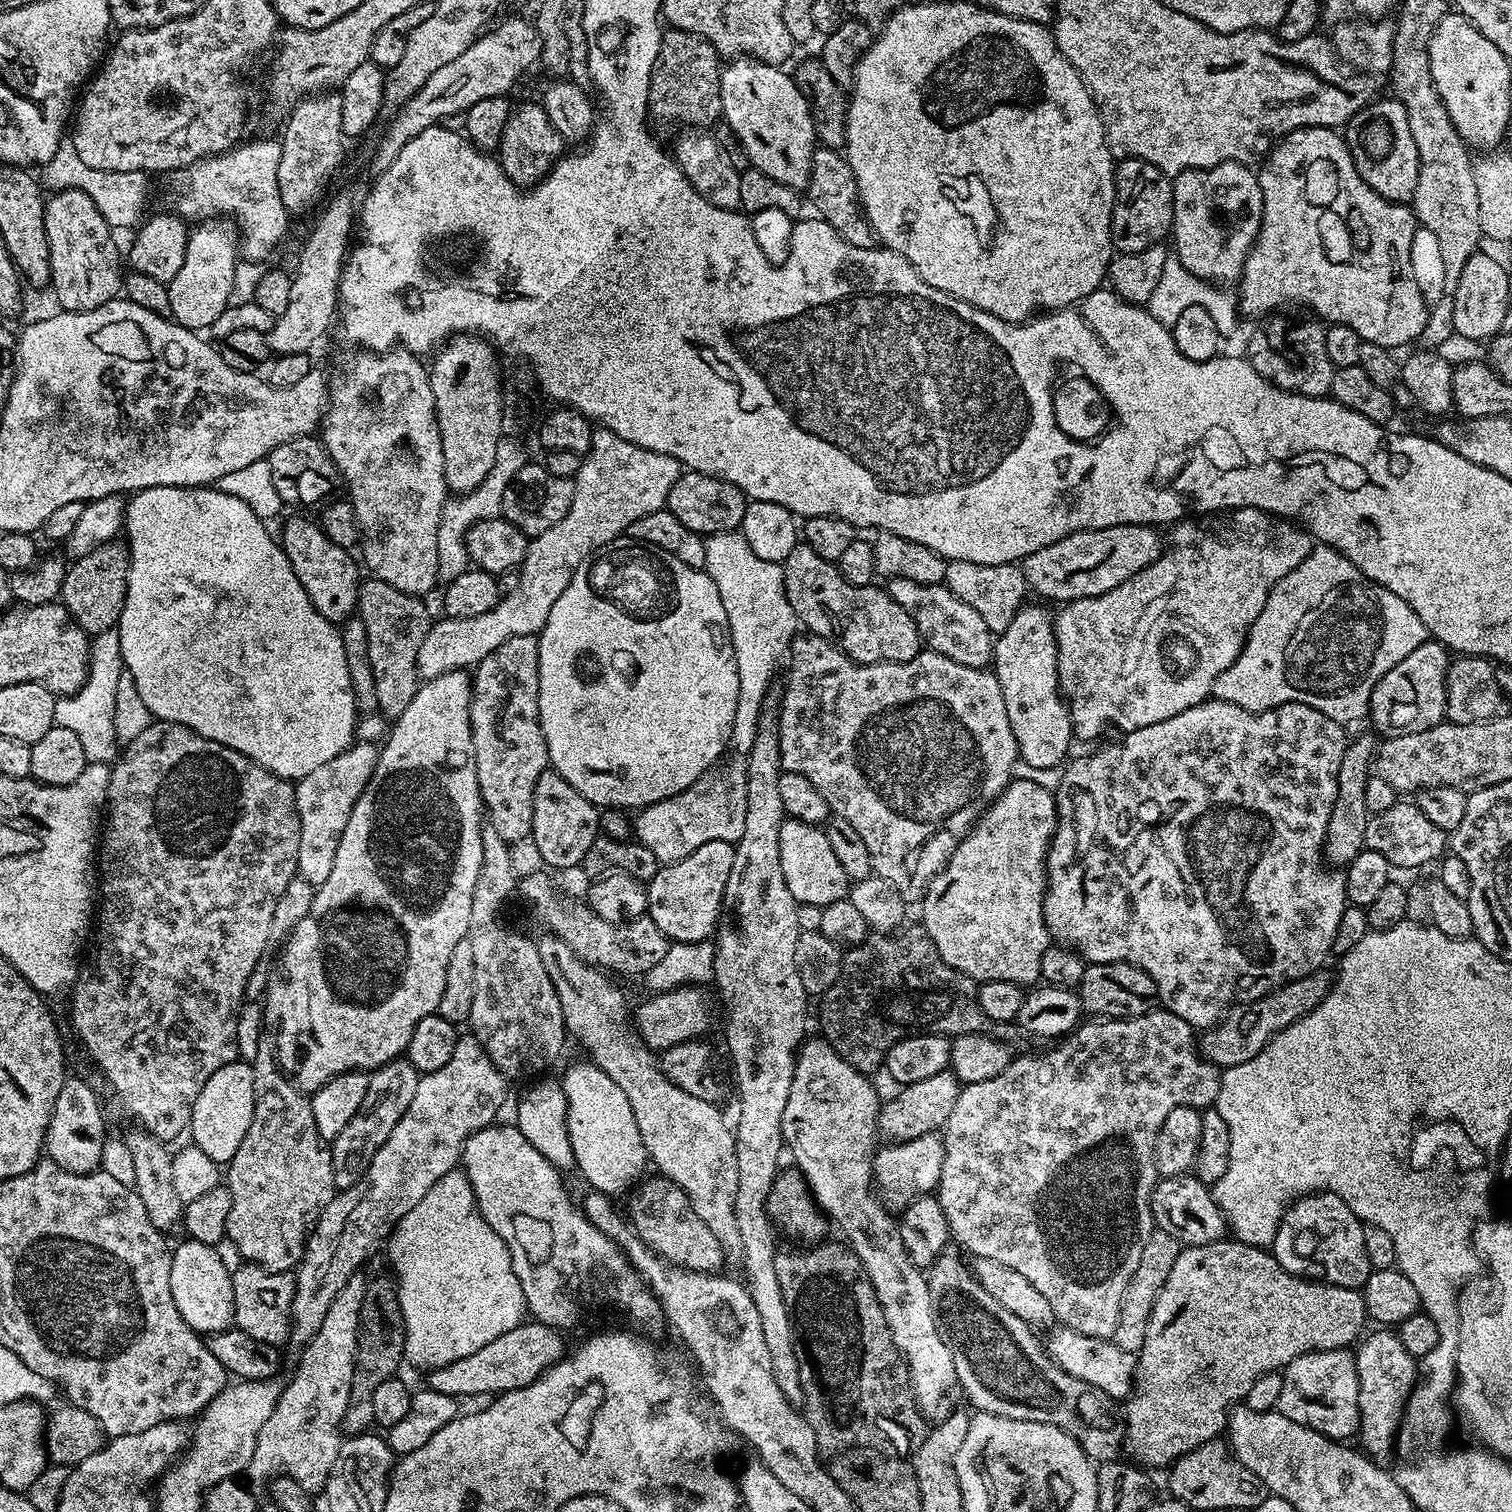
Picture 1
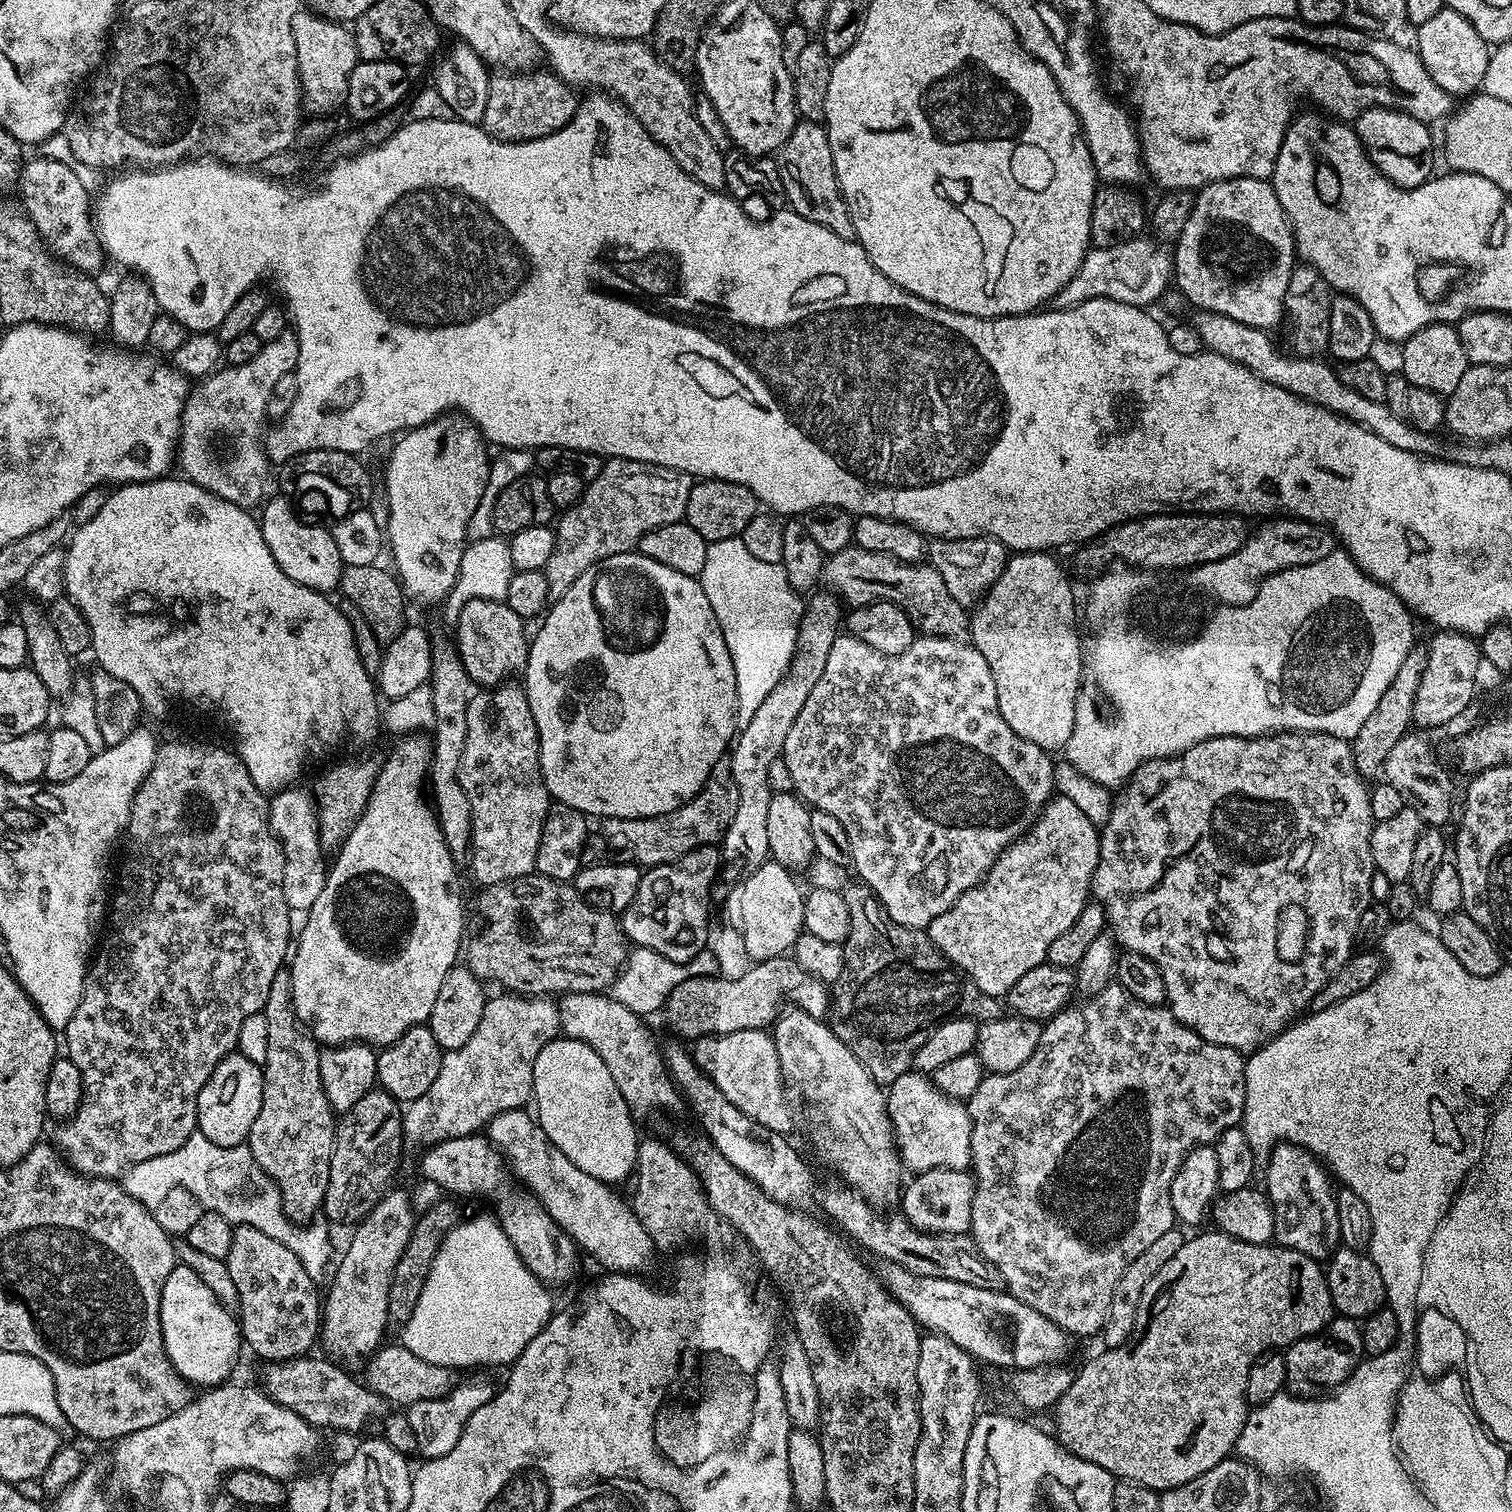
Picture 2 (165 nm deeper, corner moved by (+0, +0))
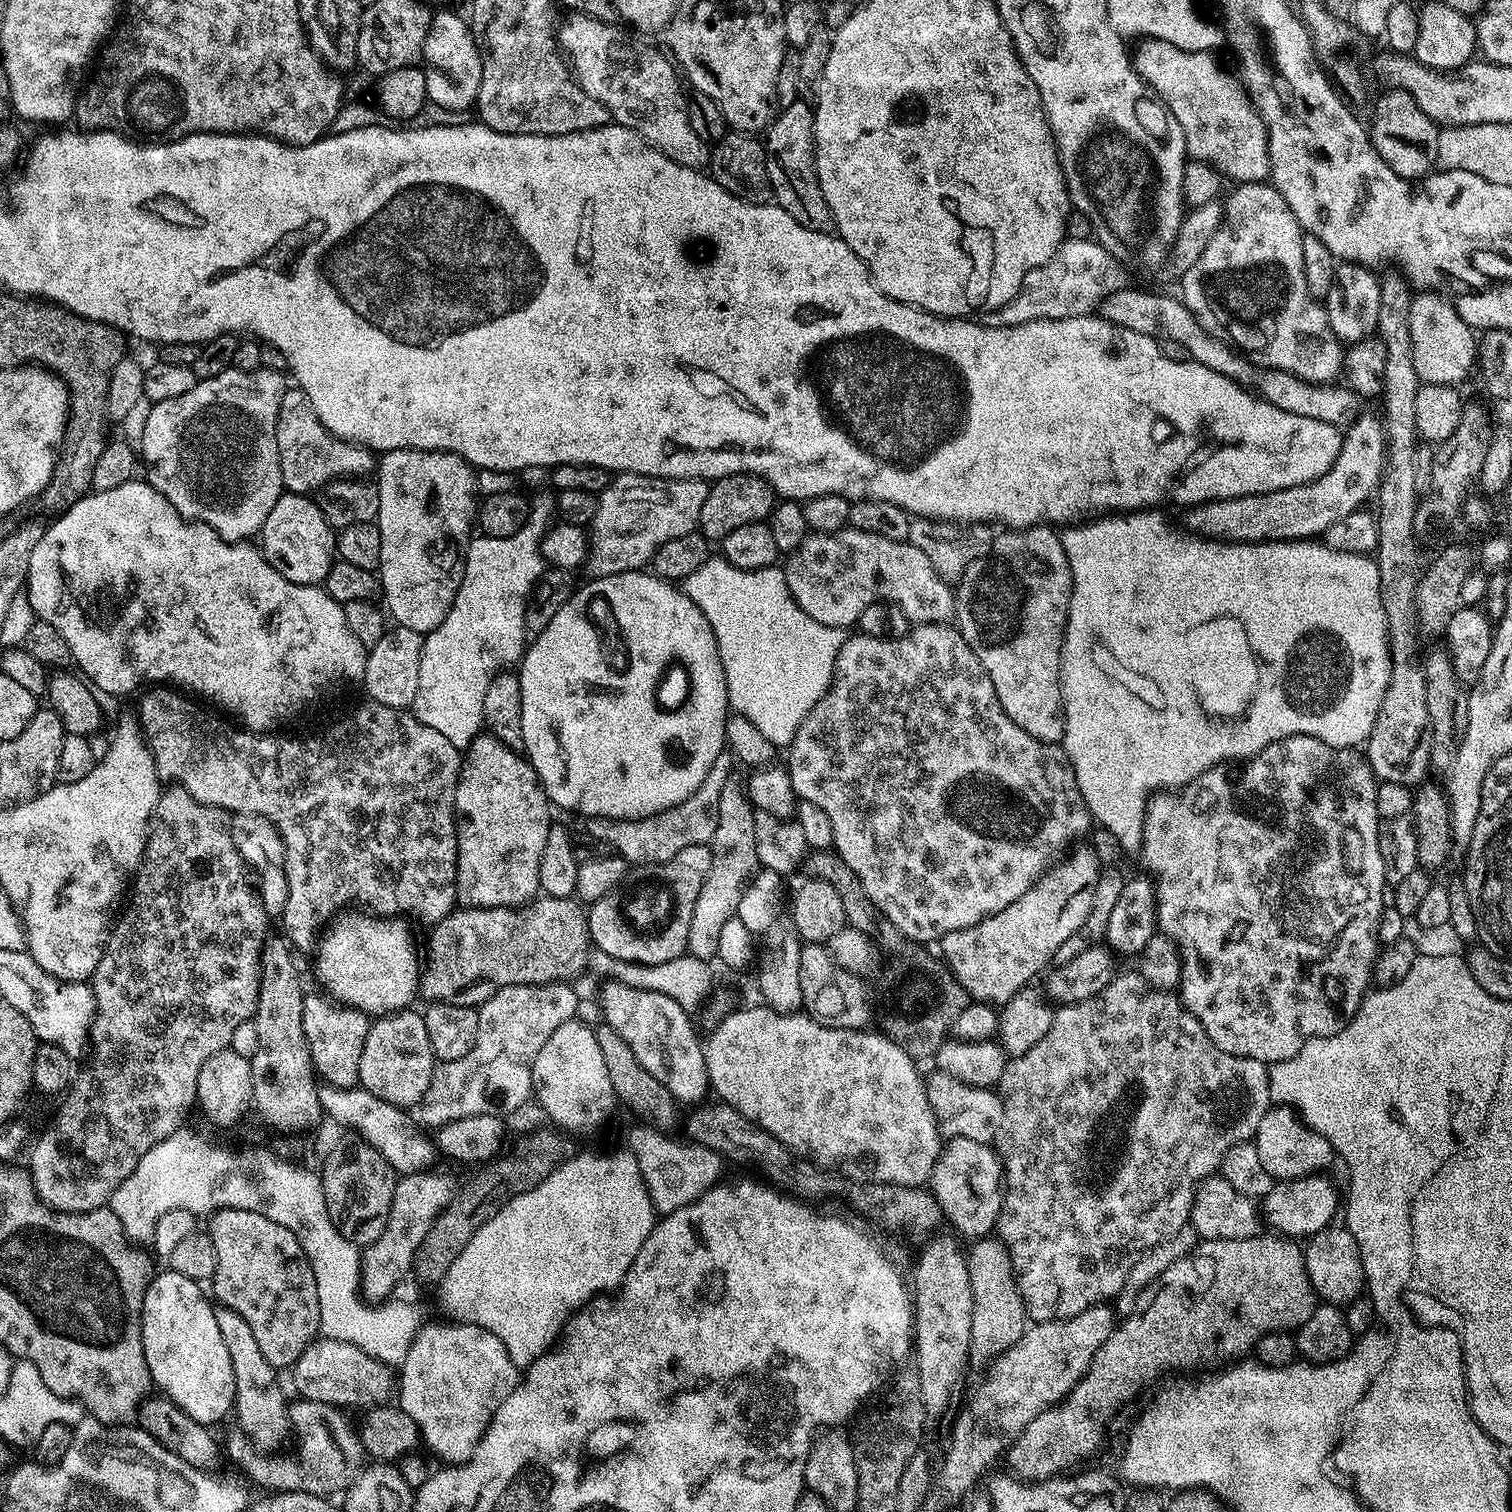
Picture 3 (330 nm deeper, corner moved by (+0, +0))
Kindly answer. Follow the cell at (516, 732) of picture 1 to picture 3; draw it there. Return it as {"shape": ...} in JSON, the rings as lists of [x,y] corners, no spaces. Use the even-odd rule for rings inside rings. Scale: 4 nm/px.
{"shape":[[[487,734],[473,740],[460,765],[456,787],[456,902],[460,908],[517,909],[537,899],[542,850],[546,850],[546,834],[550,834],[554,823],[551,811],[553,809],[538,774],[523,755]]]}

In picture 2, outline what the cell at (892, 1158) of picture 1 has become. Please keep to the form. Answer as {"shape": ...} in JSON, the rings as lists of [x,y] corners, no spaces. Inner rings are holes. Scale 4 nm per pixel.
{"shape":[[[915,1070],[901,1072],[892,1084],[887,1085],[886,1093],[896,1150],[909,1173],[935,1168],[967,1169],[971,1165],[972,1119],[967,1103],[942,1094],[925,1073]]]}

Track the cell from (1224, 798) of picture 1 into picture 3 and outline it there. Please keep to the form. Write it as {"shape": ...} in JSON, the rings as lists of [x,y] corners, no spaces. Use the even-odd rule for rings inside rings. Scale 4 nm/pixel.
{"shape":[[[1287,736],[1266,746],[1257,756],[1243,761],[1242,766],[1232,762],[1217,764],[1179,794],[1157,795],[1148,805],[1144,816],[1142,857],[1148,863],[1147,871],[1156,872],[1159,931],[1180,947],[1182,978],[1178,995],[1188,1012],[1198,1018],[1210,1042],[1214,1042],[1218,1050],[1226,1050],[1226,1054],[1248,1056],[1269,1066],[1294,1058],[1294,1054],[1298,1054],[1298,1050],[1302,1050],[1305,1042],[1313,1036],[1333,1036],[1335,1032],[1341,1032],[1370,991],[1378,959],[1378,922],[1385,910],[1382,890],[1386,881],[1382,850],[1378,846],[1382,823],[1376,805],[1378,781],[1367,759],[1358,753],[1350,748],[1326,746],[1326,742],[1313,736]],[[1299,840],[1308,847],[1304,852],[1308,861],[1301,868]]]}

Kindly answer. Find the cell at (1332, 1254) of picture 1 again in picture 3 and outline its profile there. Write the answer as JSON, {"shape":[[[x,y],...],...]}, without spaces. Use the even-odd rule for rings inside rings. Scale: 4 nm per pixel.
{"shape":[[[1273,1106],[1258,1122],[1254,1137],[1262,1166],[1270,1170],[1273,1178],[1291,1178],[1294,1176],[1311,1176],[1320,1174],[1331,1165],[1334,1155],[1332,1143],[1322,1134],[1309,1128],[1299,1112],[1288,1106]]]}

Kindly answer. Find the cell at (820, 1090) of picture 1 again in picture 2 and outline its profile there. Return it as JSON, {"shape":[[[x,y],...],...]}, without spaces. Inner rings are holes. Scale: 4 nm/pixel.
{"shape":[[[790,1006],[783,1009],[772,1026],[772,1037],[785,1083],[789,1087],[794,1086],[812,1104],[810,1114],[820,1125],[814,1134],[819,1156],[834,1166],[849,1187],[859,1191],[873,1204],[880,1204],[894,1191],[897,1193],[902,1184],[902,1161],[892,1134],[885,1089],[870,1078],[869,1072],[858,1062],[853,1051],[834,1034],[829,1023],[811,1017],[801,1008]]]}

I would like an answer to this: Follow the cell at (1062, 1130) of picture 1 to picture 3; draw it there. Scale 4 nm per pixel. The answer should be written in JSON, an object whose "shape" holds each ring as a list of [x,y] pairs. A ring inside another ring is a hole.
{"shape":[[[1136,970],[1121,971],[1099,996],[1086,998],[1077,1004],[1066,1004],[1053,1011],[1050,1030],[1046,1030],[1045,1036],[1035,1046],[1030,1046],[1026,1054],[1009,1059],[998,1085],[999,1095],[1004,1101],[1004,1121],[994,1147],[1002,1161],[1002,1180],[1006,1187],[995,1231],[1009,1250],[1017,1288],[1022,1294],[1024,1314],[1029,1321],[1041,1324],[1065,1320],[1074,1314],[1082,1314],[1082,1310],[1090,1306],[1111,1301],[1122,1290],[1130,1266],[1134,1266],[1150,1246],[1158,1246],[1158,1242],[1189,1223],[1198,1182],[1217,1175],[1222,1158],[1226,1158],[1226,1150],[1236,1144],[1249,1143],[1255,1137],[1258,1122],[1262,1122],[1268,1109],[1273,1107],[1268,1069],[1269,1065],[1248,1056],[1218,1050],[1218,1046],[1210,1042],[1206,1030],[1202,1030],[1198,1018],[1184,1007],[1179,995],[1151,988]]]}

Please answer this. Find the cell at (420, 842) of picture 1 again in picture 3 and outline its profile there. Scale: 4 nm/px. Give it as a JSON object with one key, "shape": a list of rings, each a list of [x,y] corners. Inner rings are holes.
{"shape":[[[362,918],[345,928],[333,927],[319,941],[316,976],[324,983],[323,991],[339,1003],[369,1014],[407,1009],[408,1003],[417,999],[422,967],[412,936],[399,921]]]}

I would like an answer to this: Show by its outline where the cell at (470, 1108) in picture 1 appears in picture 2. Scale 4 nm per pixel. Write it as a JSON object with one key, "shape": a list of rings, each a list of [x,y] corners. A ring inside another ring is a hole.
{"shape":[[[500,994],[485,999],[482,1010],[482,1022],[478,1030],[470,1037],[470,1042],[453,1052],[444,1052],[438,1078],[434,1078],[430,1090],[422,1098],[411,1101],[403,1109],[403,1139],[419,1146],[440,1144],[443,1140],[459,1136],[475,1136],[487,1129],[488,1123],[506,1110],[524,1108],[533,1099],[534,1062],[538,1052],[547,1043],[561,1035],[560,1010],[557,1001],[552,998],[533,998],[519,994]]]}

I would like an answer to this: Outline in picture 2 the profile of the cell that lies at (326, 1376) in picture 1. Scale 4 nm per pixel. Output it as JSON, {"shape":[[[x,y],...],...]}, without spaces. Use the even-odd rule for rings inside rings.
{"shape":[[[389,1190],[376,1203],[374,1210],[370,1210],[370,1214],[355,1225],[353,1232],[356,1233],[340,1265],[339,1260],[335,1265],[336,1273],[335,1268],[331,1273],[332,1285],[322,1302],[322,1344],[333,1352],[333,1357],[345,1356],[348,1360],[355,1356],[367,1358],[381,1347],[385,1339],[384,1328],[389,1327],[388,1295],[394,1266],[398,1266],[398,1258],[402,1258],[406,1242],[410,1242],[416,1221],[417,1217],[412,1216],[411,1198],[404,1192]]]}

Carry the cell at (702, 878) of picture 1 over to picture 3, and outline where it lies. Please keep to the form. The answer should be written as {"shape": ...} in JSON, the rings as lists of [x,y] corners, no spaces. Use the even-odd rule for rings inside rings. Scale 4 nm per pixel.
{"shape":[[[699,844],[686,846],[686,850],[674,854],[674,858],[670,858],[665,864],[633,867],[624,877],[622,887],[610,890],[610,894],[606,894],[587,909],[586,919],[591,943],[613,958],[627,963],[656,964],[670,962],[671,959],[685,955],[690,934],[690,914],[694,914],[694,901],[698,894],[702,894],[702,882],[706,882],[706,874],[710,874],[711,865],[711,847]]]}

